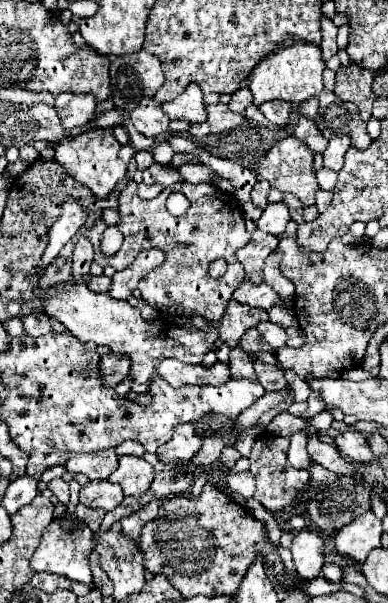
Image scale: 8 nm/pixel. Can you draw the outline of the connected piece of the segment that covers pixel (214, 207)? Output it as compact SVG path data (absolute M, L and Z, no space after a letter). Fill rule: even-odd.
M128 183L128 187L120 193L120 221L118 221L118 231L124 235L124 245L114 257L104 257L100 251L100 235L108 227L104 219L98 219L90 231L86 231L86 237L92 241L96 257L94 261L100 263L102 267L110 265L116 271L126 269L134 257L144 251L144 249L162 249L166 253L166 261L158 267L152 269L142 281L138 281L138 289L142 293L142 299L170 315L200 315L210 323L218 323L226 311L228 301L232 299L234 289L244 281L244 269L236 261L236 251L250 243L250 233L244 227L244 215L238 199L232 193L224 193L218 187L210 183L176 183L172 187L166 187L158 197L152 201L144 201L136 193L136 183ZM172 191L180 191L188 197L190 209L182 217L174 217L166 211L166 197ZM214 259L226 259L228 271L226 277L222 279L210 279L208 277L208 265Z

